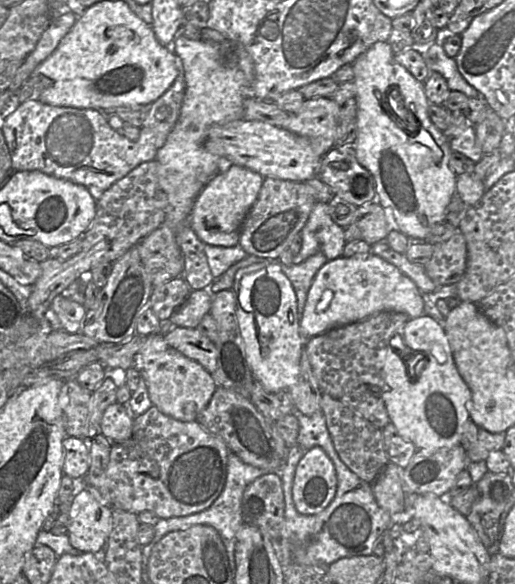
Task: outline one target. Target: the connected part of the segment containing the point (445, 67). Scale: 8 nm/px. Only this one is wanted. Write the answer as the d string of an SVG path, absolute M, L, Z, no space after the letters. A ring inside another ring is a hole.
M439 29L436 42L426 53L421 53L428 69L440 73L446 79L451 91L461 91L469 98L484 98L483 94L470 85L459 72L455 59L445 53L443 41L446 32L446 29Z

